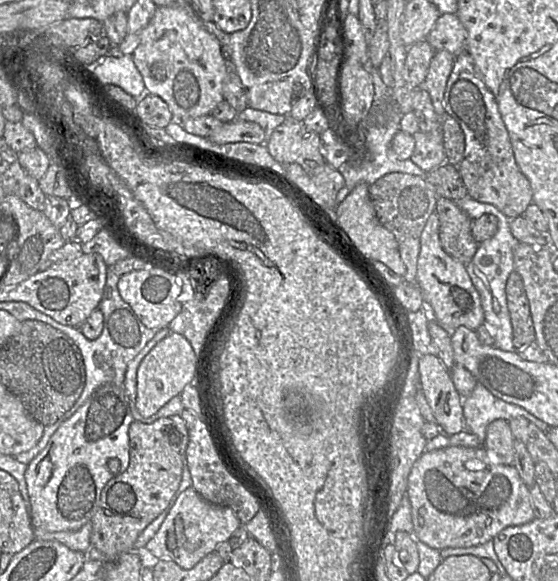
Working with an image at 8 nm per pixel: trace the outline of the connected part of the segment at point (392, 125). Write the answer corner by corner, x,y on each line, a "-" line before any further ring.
393,106
391,117
385,126
366,125
364,132
361,136
357,137
358,145
352,160
347,161
338,168
339,172
343,175
345,185
337,193
335,204
332,209
336,212
336,207
346,198
346,196
354,189
359,183
373,184
379,178
392,172
408,173
426,179
427,173
419,168
411,159
401,160
391,150
391,141
394,135
400,130
401,116
398,109

